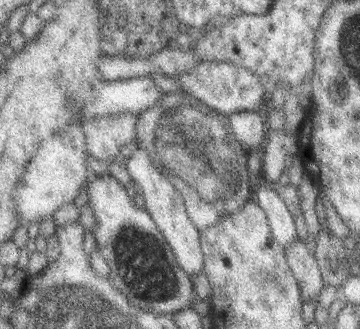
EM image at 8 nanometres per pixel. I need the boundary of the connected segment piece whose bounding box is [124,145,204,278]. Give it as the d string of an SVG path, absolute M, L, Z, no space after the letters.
M134 148L131 157L126 159L125 168L130 180L139 186L141 198L143 198L143 209L154 222L157 232L170 248L177 266L189 277L202 272L204 264L200 249L198 230L186 215L184 205L176 188L164 177L160 168L157 168L144 148Z

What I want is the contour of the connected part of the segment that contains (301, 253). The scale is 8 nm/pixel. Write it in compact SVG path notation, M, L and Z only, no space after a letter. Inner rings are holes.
M298 238L286 246L284 251L287 266L300 288L302 302L317 301L317 296L324 284L316 260L305 249Z

